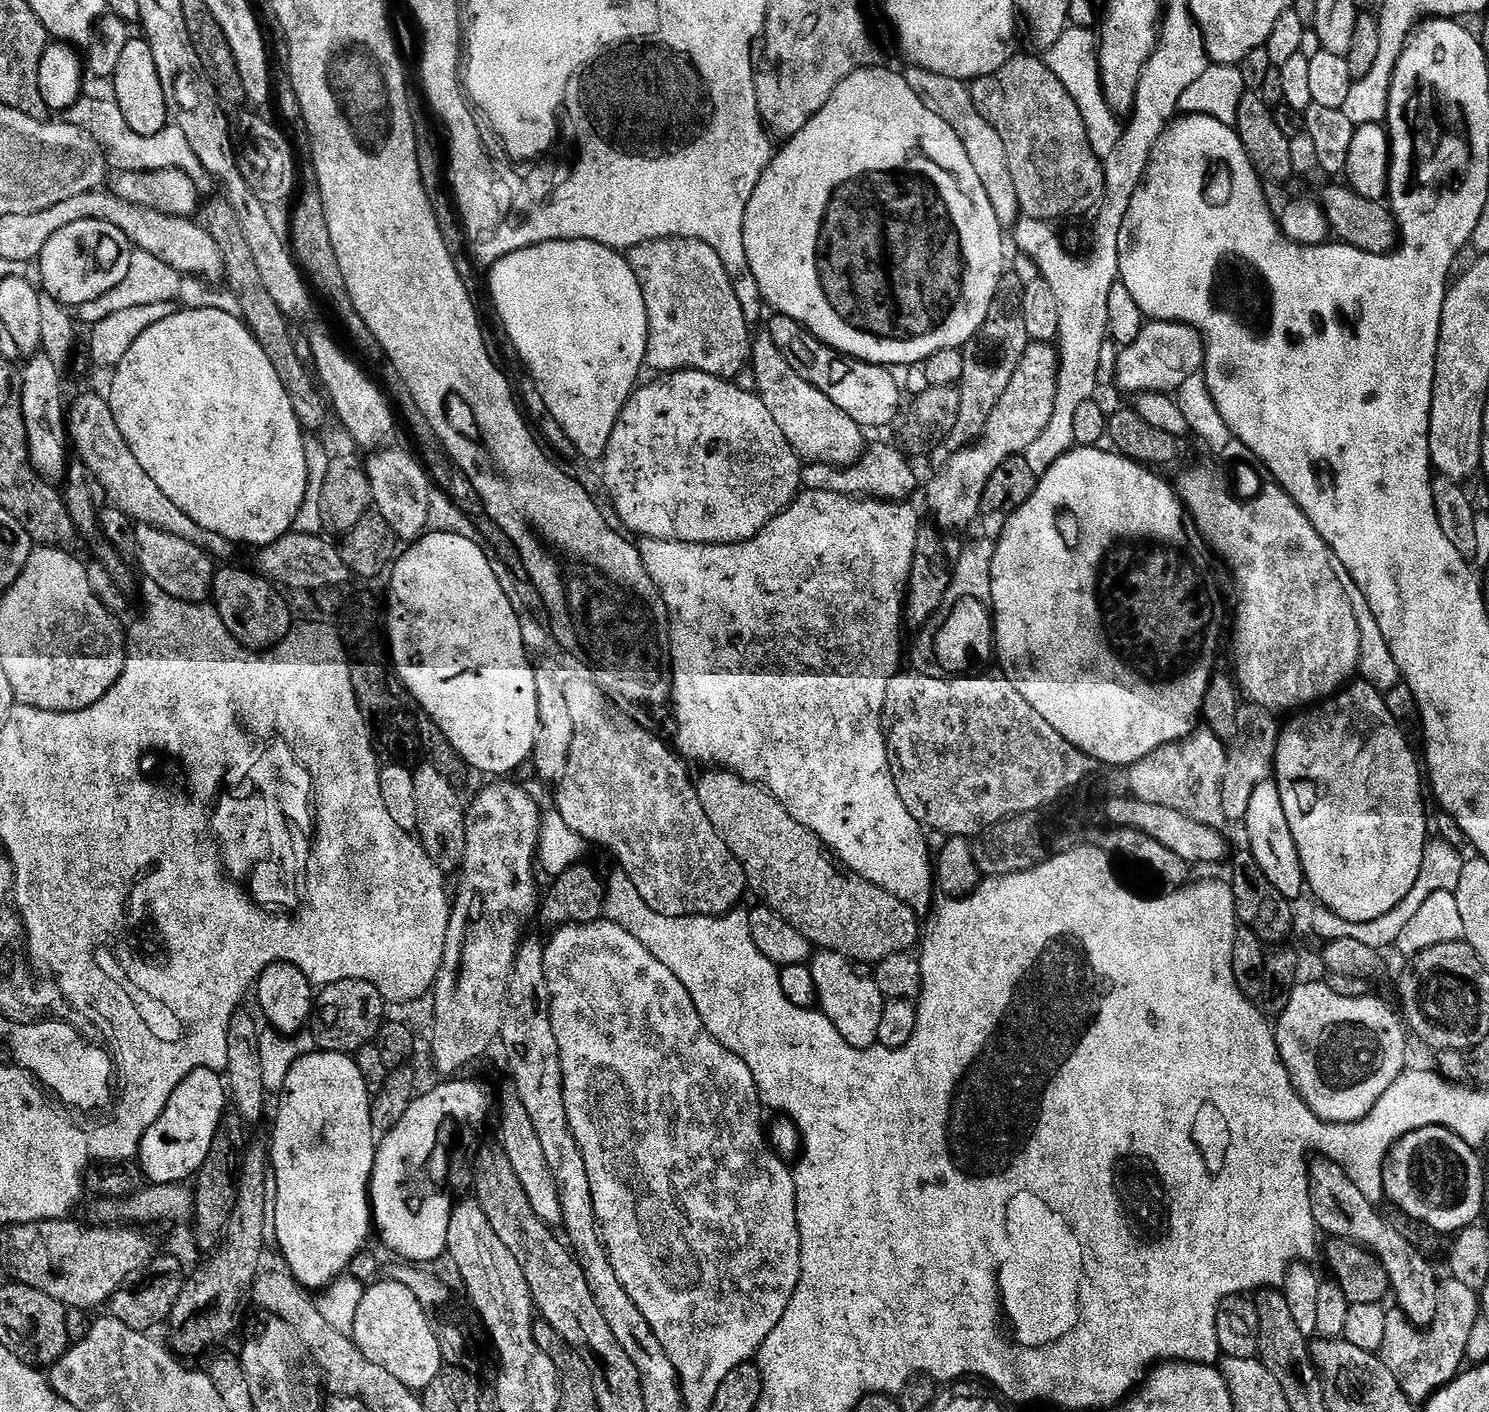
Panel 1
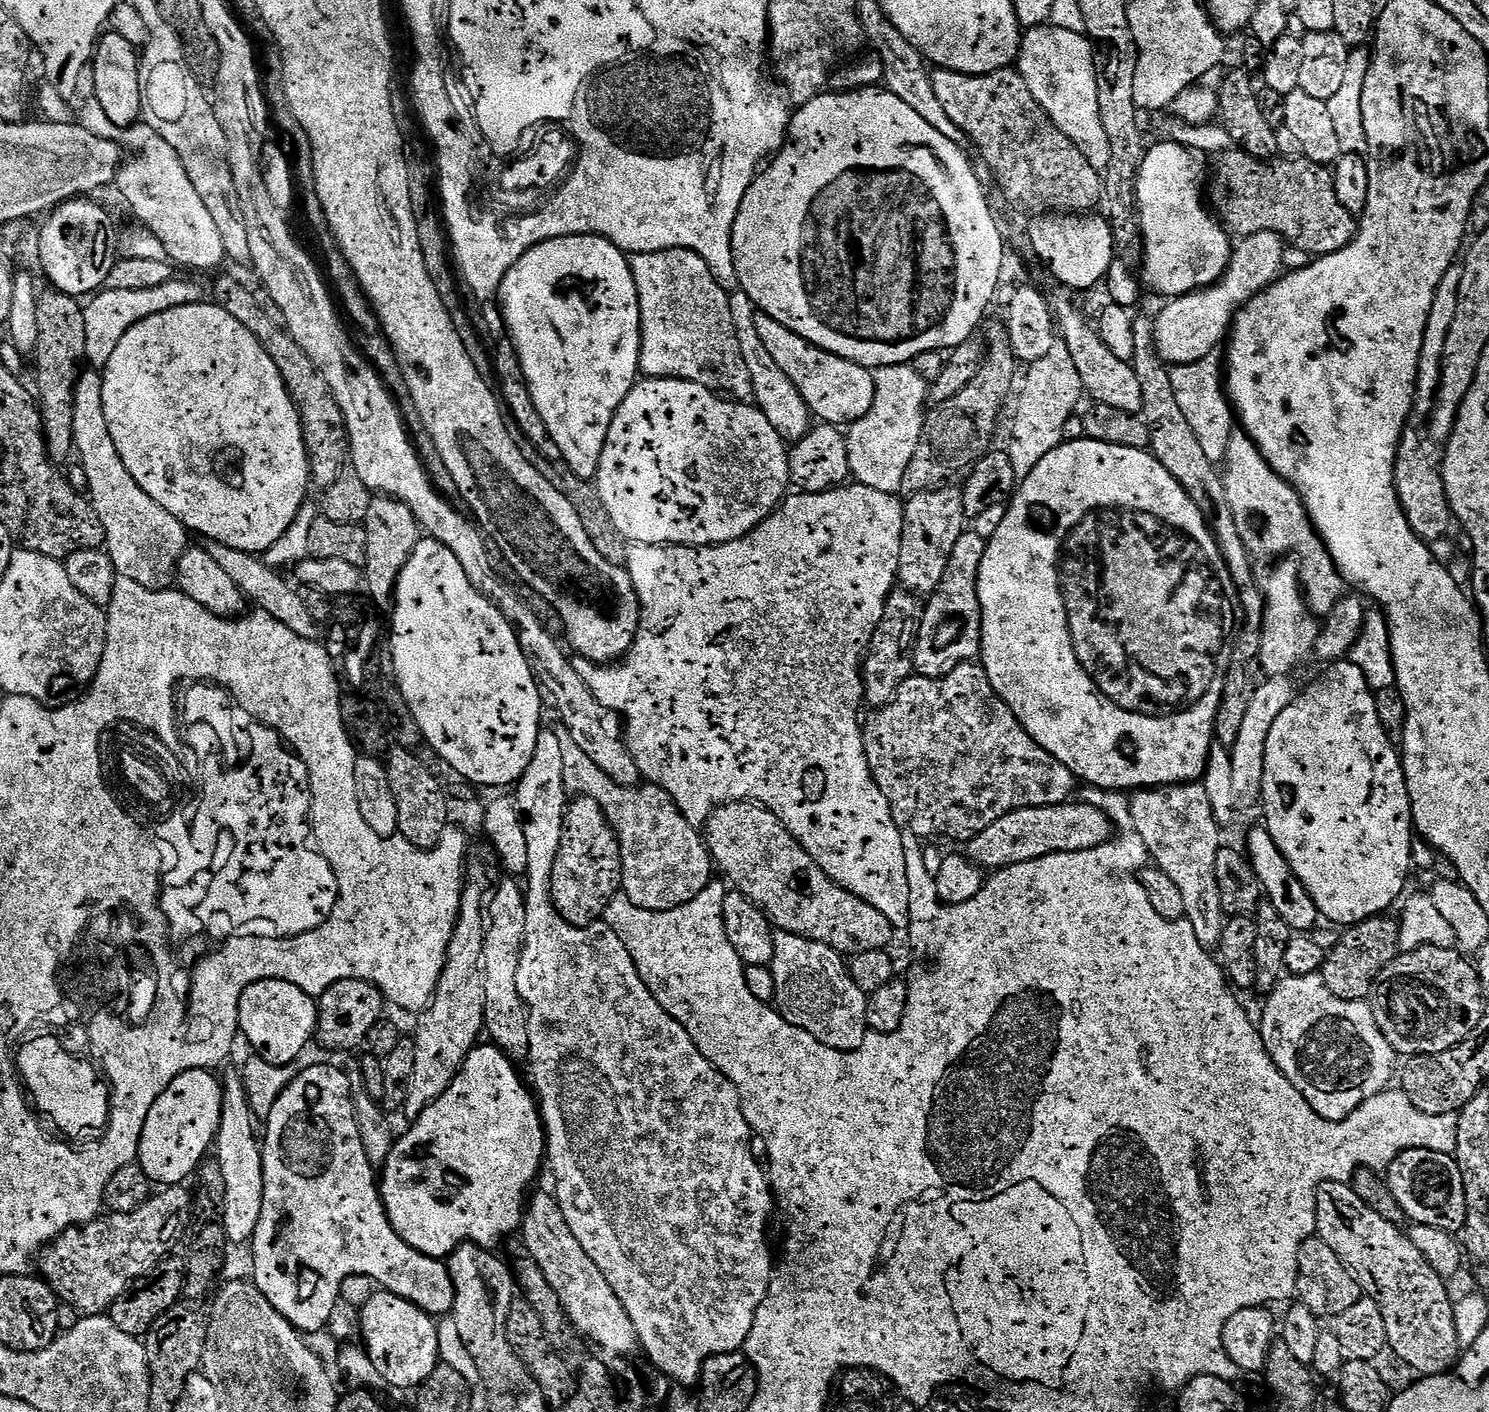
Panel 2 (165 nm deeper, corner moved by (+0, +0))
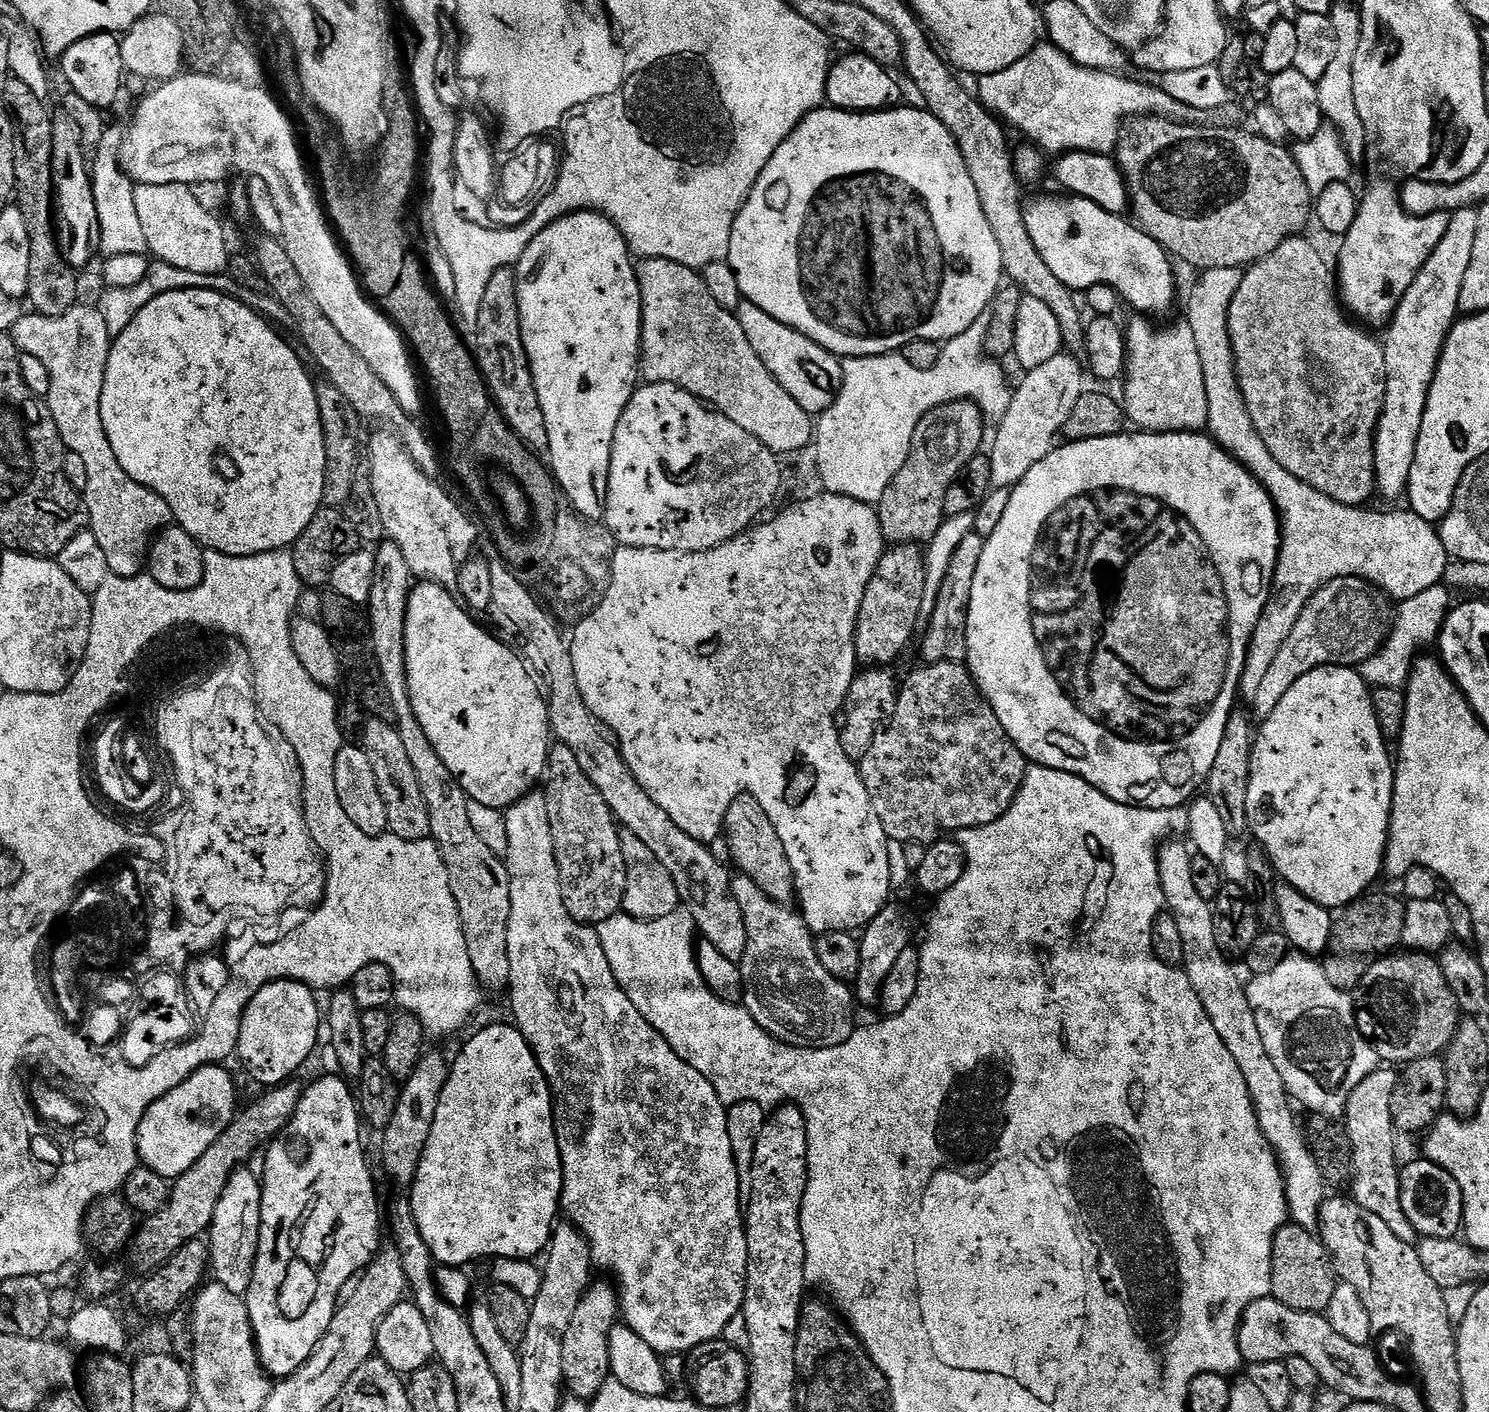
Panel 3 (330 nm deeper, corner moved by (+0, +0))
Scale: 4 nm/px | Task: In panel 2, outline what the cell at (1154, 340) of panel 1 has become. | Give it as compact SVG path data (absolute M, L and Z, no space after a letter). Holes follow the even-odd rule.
M1255 232L1243 237L1239 243L1233 247L1228 269L1217 283L1169 299L1165 303L1168 305L1154 316L1152 337L1156 343L1156 353L1165 365L1189 364L1213 355L1216 347L1225 343L1236 312L1273 283L1274 277L1281 271L1279 268L1284 260L1286 244L1278 234Z

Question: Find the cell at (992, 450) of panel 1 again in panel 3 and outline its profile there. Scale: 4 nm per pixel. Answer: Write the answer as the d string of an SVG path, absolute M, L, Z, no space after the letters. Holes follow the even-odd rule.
M918 544L889 547L870 578L856 623L856 658L861 665L892 666L907 650L924 608L924 587L928 584L928 572L920 551Z

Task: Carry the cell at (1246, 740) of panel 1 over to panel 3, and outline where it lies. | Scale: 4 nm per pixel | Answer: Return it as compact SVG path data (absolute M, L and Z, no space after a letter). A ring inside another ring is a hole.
M1357 576L1338 578L1326 586L1322 586L1312 595L1308 605L1302 610L1298 622L1294 622L1294 630L1290 630L1290 638L1278 650L1278 658L1270 665L1270 671L1258 689L1258 694L1250 702L1250 712L1257 721L1263 722L1270 714L1274 714L1274 706L1282 702L1282 694L1302 678L1302 674L1310 674L1310 670L1321 668L1323 664L1343 664L1345 666L1359 666L1370 659L1381 647L1389 636L1393 622L1393 605L1389 597L1385 596L1375 584Z

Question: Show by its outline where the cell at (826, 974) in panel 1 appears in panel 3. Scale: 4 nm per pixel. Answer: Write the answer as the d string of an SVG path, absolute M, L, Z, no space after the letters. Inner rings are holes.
M739 874L732 876L732 897L742 910L748 931L746 954L738 963L744 979L742 1006L751 1014L754 1022L758 1022L758 1026L762 1026L762 1030L766 1030L774 1039L792 1044L795 1048L833 1048L850 1039L858 1024L852 1017L853 989L845 981L834 978L834 974L829 974L826 966L818 962L816 941L799 911L774 902L762 894L758 886L754 886L751 878Z

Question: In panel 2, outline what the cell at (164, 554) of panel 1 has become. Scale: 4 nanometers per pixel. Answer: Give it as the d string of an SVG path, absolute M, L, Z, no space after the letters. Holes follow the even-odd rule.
M88 370L77 379L76 401L74 402L74 430L72 442L75 455L80 456L80 464L84 467L84 476L88 479L87 495L92 502L92 509L98 514L98 518L104 527L106 537L106 551L120 576L130 578L138 582L138 586L146 586L157 590L168 590L173 587L176 579L176 567L182 558L182 554L190 547L190 533L170 510L162 510L150 494L146 494L134 482L134 478L126 470L114 442L110 438L110 430L106 426L106 414L102 406L102 376L99 371Z

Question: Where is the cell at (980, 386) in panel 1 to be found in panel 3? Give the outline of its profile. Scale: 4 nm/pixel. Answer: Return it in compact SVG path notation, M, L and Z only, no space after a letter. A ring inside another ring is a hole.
M959 400L953 404L938 406L924 415L922 422L918 422L914 438L910 442L910 454L902 470L898 470L890 486L886 486L886 494L882 494L878 505L882 534L889 545L923 545L924 540L932 540L939 534L940 527L946 523L944 514L946 490L950 490L950 486L960 477L960 472L983 449L980 447L984 444L984 431L986 431L984 416L980 413L979 406L971 400Z

